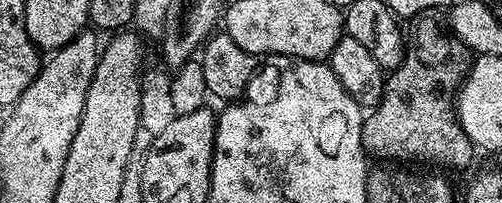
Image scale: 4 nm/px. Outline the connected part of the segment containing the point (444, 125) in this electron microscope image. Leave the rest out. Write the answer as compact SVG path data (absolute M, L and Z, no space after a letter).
M423 31L419 35L419 43L406 48L401 65L386 76L383 95L373 109L363 116L361 129L361 145L372 160L396 159L399 165L415 165L411 163L433 163L455 169L463 169L470 165L475 148L468 135L460 127L455 112L455 100L459 88L467 78L469 70L469 52L464 43L454 37L446 37L439 31Z

